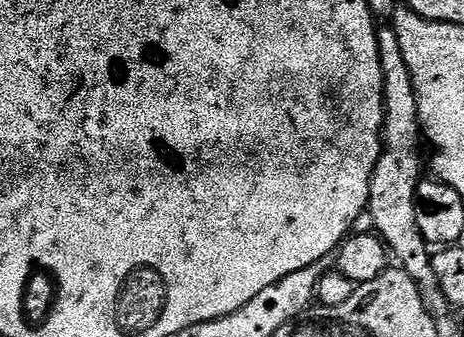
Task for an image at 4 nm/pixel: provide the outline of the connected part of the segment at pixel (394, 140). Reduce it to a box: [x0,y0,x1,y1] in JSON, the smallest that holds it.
[368,23,448,313]

